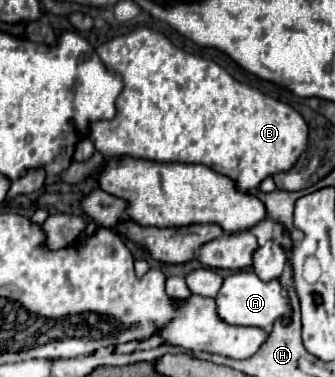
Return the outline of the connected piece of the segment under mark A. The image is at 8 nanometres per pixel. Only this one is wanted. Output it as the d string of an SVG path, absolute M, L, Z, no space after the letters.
M238 271L224 279L224 285L216 297L218 315L230 325L250 325L250 327L272 327L276 321L282 325L290 325L292 321L292 307L288 295L284 295L282 285L278 279L268 283L254 277L252 271Z

